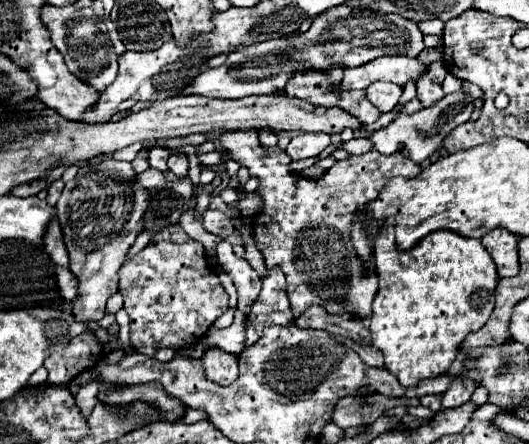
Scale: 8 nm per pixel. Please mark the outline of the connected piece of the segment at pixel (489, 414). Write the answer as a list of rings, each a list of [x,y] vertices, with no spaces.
[[[487,402],[484,405],[478,407],[472,415],[472,419],[474,420],[491,420],[493,419],[496,414],[500,412],[508,412],[511,413],[510,411],[498,408],[497,406]]]

